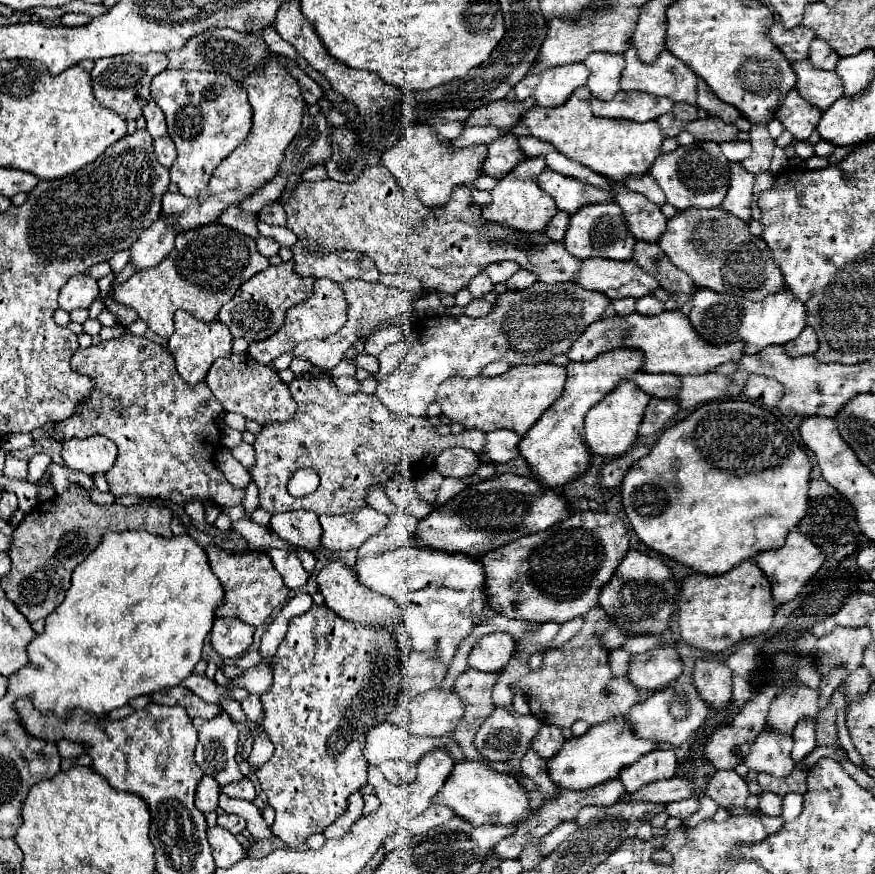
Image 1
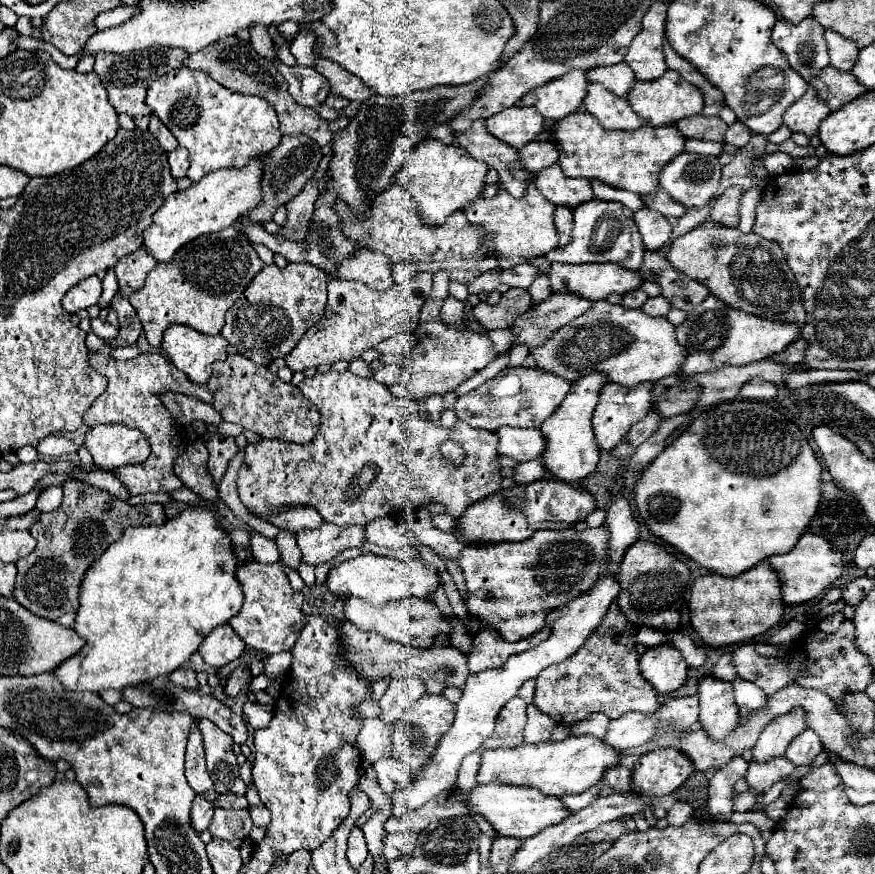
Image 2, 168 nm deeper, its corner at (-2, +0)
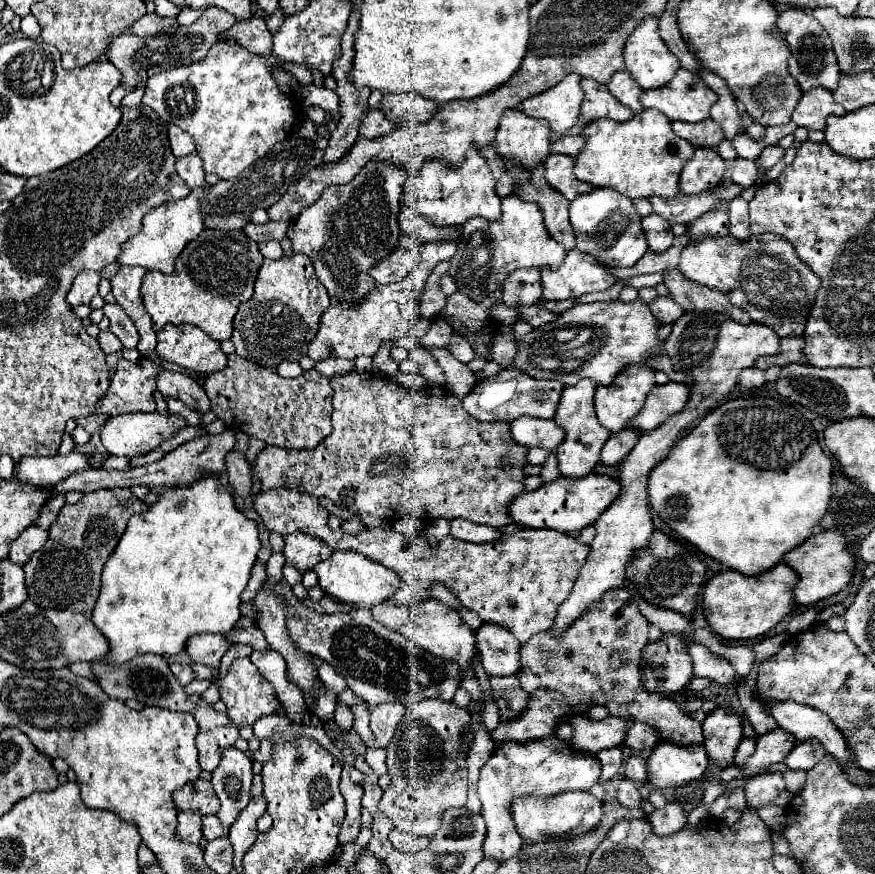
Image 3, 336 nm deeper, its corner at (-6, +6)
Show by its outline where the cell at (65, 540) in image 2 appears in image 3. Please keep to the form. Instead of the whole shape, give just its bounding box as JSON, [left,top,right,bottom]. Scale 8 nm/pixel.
[24,489,148,611]

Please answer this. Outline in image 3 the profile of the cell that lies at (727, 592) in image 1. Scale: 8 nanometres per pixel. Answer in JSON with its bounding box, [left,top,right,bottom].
[704,563,798,639]

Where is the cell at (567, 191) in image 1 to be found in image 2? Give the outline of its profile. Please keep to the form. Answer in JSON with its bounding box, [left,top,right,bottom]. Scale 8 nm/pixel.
[534,163,594,209]

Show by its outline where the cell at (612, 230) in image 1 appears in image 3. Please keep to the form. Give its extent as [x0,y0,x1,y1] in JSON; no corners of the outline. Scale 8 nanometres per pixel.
[570,189,648,267]

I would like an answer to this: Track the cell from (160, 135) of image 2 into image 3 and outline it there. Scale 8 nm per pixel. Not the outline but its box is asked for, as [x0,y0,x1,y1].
[168,125,194,157]

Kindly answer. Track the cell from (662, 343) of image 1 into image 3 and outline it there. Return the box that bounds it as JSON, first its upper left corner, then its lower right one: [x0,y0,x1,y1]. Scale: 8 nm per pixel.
[512,299,664,385]

